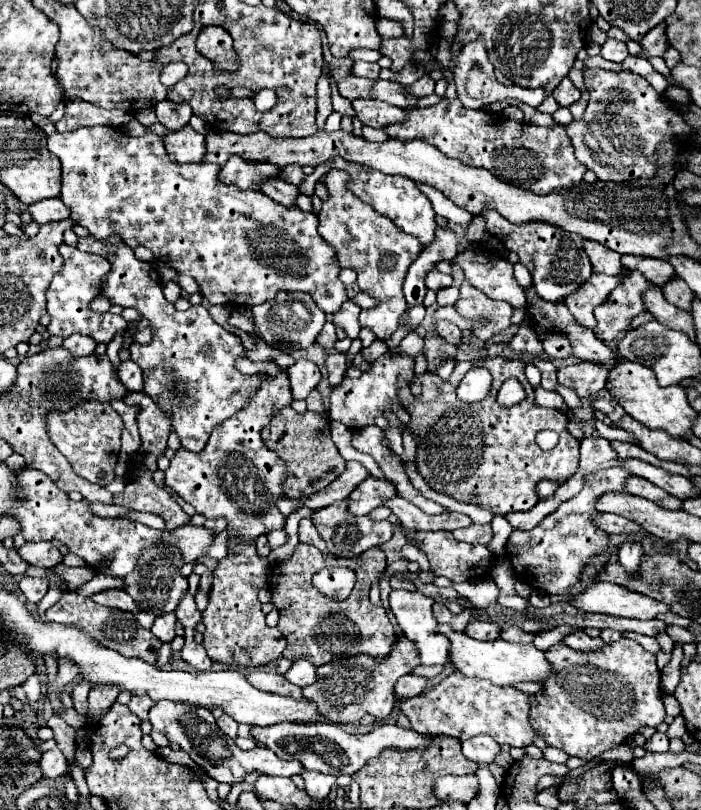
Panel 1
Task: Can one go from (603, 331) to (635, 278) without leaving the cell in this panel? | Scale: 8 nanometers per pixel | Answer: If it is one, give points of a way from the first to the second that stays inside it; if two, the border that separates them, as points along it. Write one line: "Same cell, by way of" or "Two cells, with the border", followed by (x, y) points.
Same cell, by way of (636, 309)

